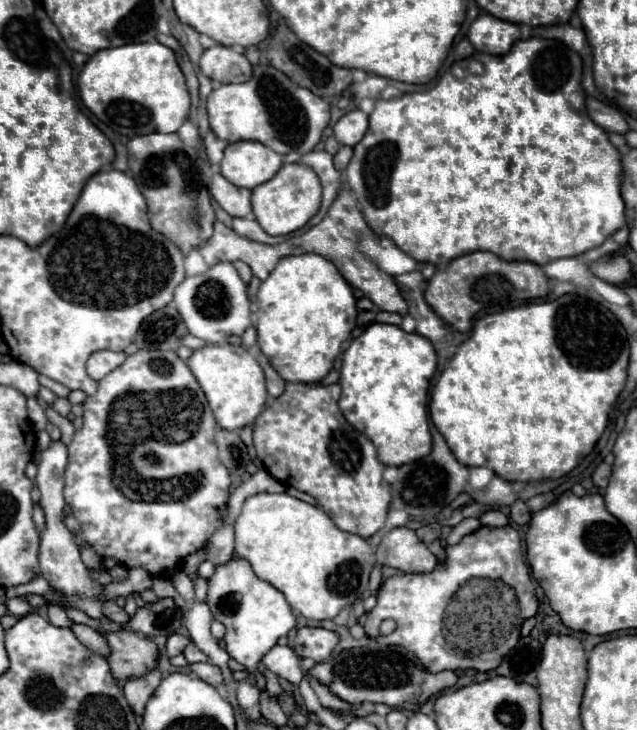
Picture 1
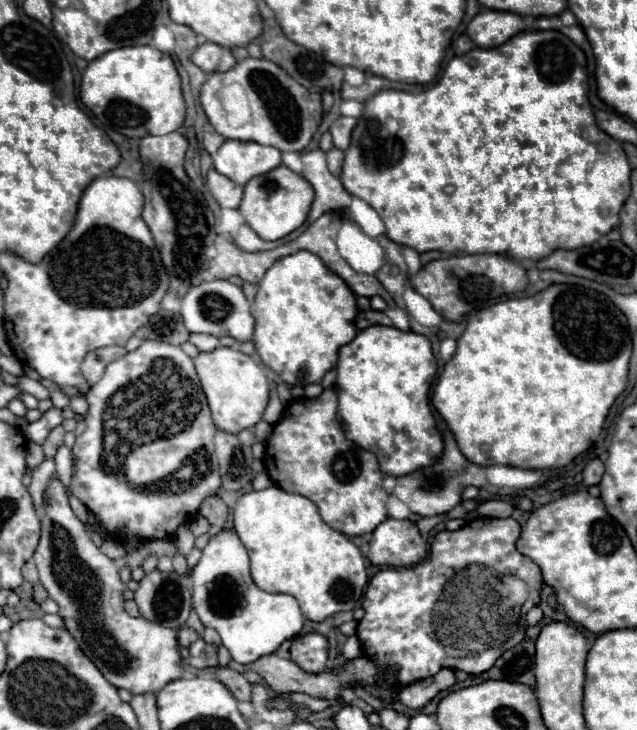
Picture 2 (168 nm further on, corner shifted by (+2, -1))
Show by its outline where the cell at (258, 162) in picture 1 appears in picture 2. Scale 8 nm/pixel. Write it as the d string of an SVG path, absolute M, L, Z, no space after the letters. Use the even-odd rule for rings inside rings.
M226 140L214 156L214 168L236 184L246 184L254 176L280 166L280 158L282 154L278 148L262 146L256 142Z

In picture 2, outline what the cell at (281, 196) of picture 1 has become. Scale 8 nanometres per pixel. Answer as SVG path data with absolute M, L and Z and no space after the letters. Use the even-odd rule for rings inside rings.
M278 166L262 176L252 178L244 186L244 196L238 212L262 240L278 240L304 224L312 200L312 186L300 174L294 174L290 168Z

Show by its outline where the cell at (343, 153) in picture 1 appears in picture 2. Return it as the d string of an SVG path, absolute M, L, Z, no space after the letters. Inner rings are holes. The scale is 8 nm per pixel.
M332 148L332 150L328 152L328 170L330 170L334 176L340 176L342 162L344 162L344 152L338 150L338 148Z

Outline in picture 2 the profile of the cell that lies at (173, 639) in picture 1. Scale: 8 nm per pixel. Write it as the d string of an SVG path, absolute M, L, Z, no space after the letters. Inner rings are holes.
M184 626L184 628L180 628L178 630L178 644L180 646L190 646L192 642L196 642L200 636L192 630L192 628L188 628L188 626Z

